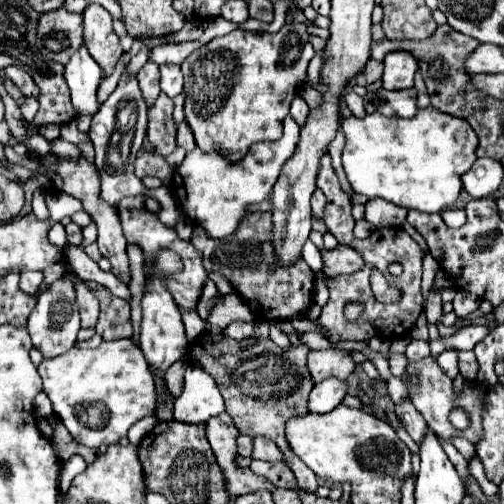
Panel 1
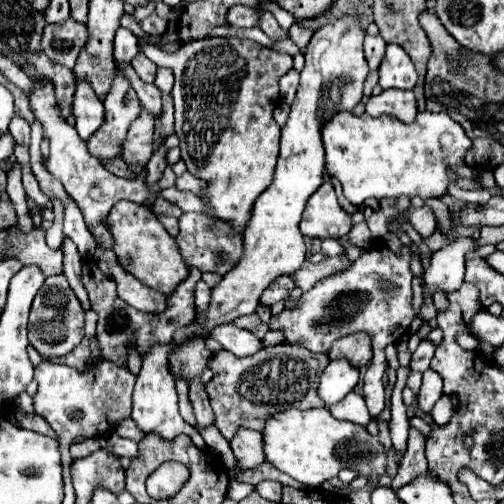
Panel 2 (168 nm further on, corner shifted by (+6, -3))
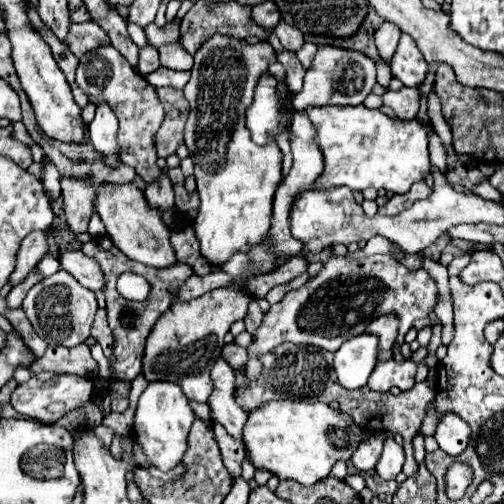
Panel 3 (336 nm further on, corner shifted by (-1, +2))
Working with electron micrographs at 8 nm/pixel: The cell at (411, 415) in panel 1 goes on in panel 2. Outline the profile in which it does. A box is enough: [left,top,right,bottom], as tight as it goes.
[392,428,428,494]

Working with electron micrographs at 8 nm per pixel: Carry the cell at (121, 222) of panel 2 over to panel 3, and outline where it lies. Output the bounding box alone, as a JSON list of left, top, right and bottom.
[95,183,175,269]

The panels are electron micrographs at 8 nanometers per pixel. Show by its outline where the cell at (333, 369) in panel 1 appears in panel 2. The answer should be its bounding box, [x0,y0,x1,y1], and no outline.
[328,332,372,366]

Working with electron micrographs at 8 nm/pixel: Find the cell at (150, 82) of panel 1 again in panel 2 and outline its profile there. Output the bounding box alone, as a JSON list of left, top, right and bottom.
[132,54,158,82]

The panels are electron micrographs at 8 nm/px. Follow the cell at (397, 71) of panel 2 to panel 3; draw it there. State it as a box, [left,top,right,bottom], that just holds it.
[391,33,427,87]

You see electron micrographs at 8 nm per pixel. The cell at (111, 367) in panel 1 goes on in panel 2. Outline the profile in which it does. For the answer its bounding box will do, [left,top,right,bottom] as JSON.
[34,360,136,482]

